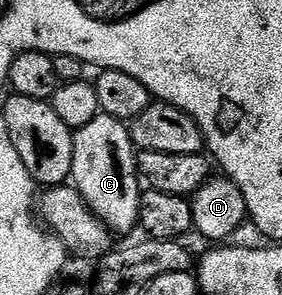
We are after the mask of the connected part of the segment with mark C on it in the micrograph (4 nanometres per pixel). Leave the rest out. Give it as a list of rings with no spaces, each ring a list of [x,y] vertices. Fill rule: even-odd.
[[[96,115],[90,123],[73,131],[71,186],[117,237],[136,232],[139,227],[143,183],[137,170],[137,157],[129,127],[115,117]]]

